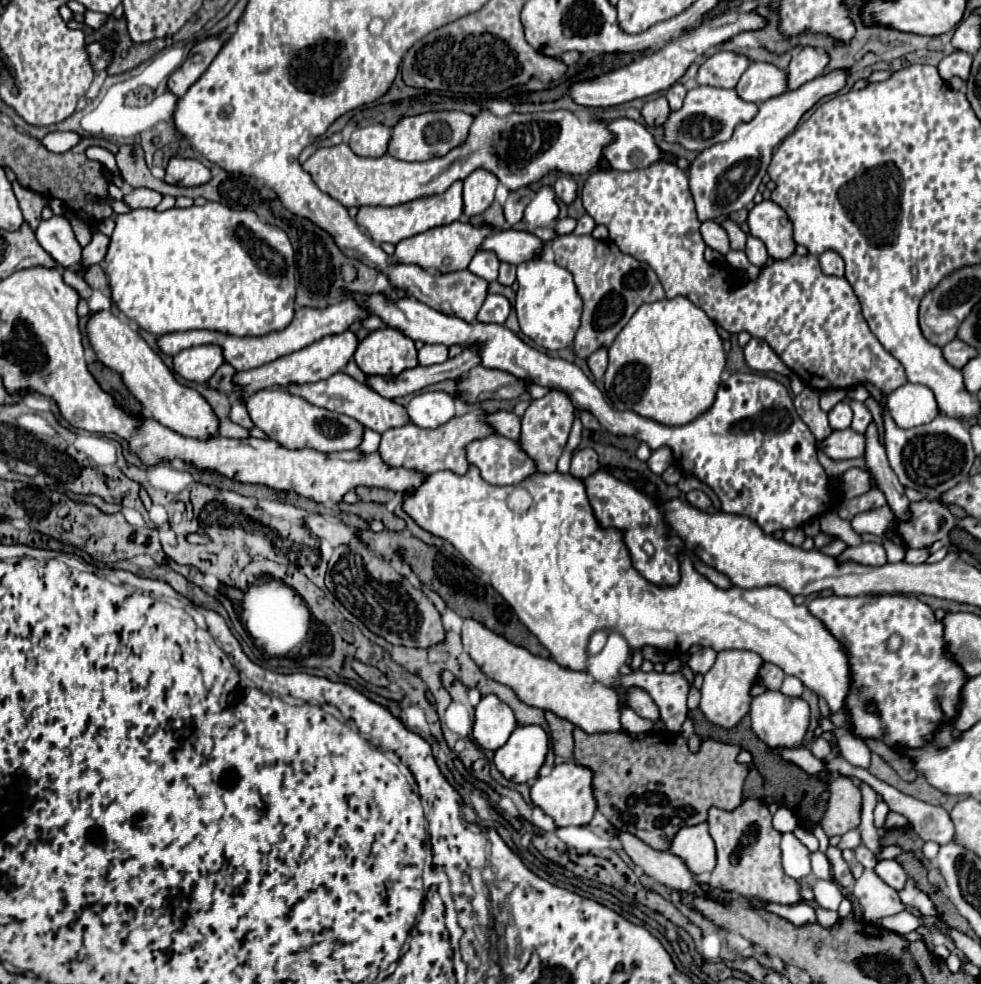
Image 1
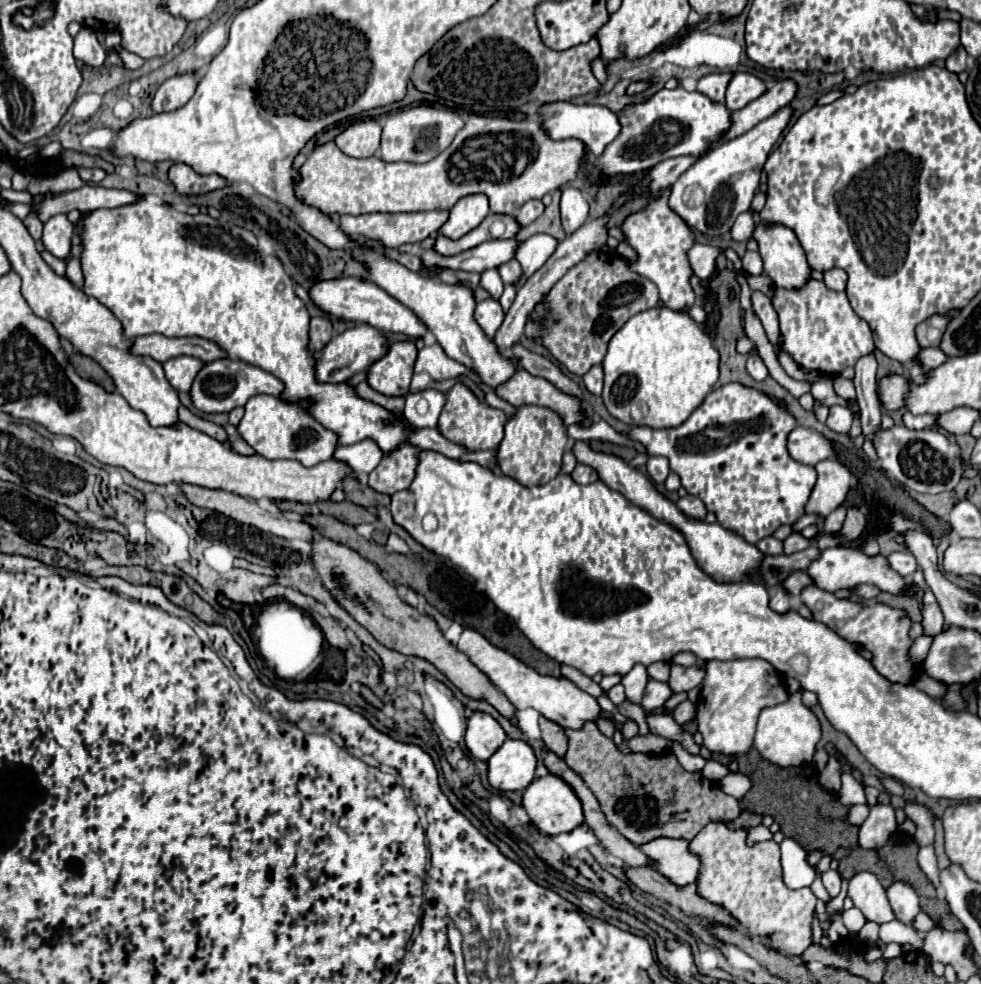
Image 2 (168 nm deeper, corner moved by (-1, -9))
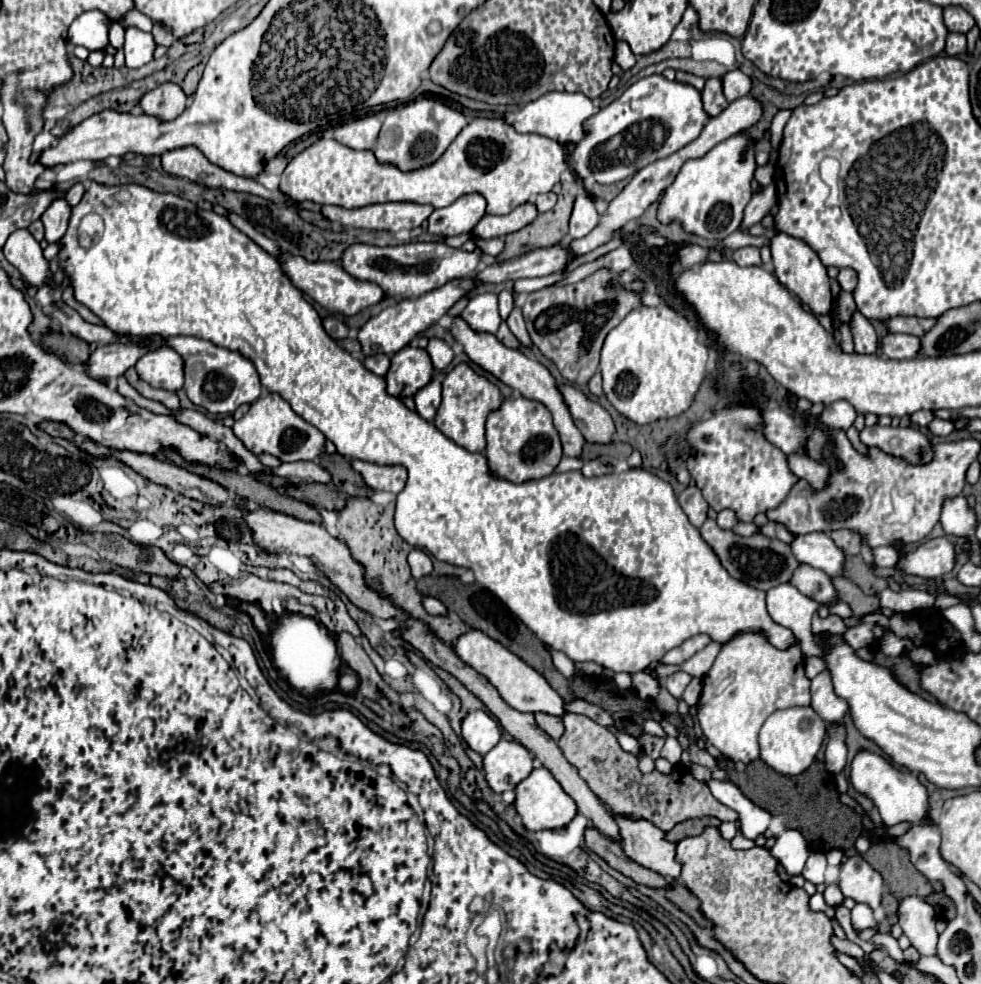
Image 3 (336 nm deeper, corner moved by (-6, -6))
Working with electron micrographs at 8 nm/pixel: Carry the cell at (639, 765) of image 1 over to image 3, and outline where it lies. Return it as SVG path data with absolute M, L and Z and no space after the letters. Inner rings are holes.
M565 714L563 724L565 732L557 740L557 746L561 748L569 764L579 770L579 776L589 784L597 798L615 814L645 818L663 832L671 830L683 820L701 816L715 816L719 820L731 822L737 820L737 812L715 800L707 784L695 780L689 770L675 770L667 776L657 770L653 770L651 774L641 774L637 768L637 756L625 752L619 746L611 728L605 728L583 714Z

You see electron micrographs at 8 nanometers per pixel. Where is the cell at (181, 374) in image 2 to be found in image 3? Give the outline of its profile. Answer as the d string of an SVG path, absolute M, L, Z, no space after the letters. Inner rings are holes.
M157 348L143 354L135 364L137 374L153 388L181 390L183 388L183 366L181 356L169 348Z

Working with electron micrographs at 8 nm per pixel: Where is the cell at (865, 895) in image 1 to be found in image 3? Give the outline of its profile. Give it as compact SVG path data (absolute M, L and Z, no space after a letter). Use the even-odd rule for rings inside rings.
M859 854L847 858L839 866L837 884L839 884L845 898L853 898L855 902L863 902L863 904L871 906L873 910L881 906L883 878Z

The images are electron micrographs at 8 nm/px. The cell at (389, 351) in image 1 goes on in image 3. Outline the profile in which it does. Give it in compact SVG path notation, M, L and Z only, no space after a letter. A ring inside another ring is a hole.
M405 346L391 358L391 368L385 376L387 392L399 398L407 386L407 396L415 396L417 390L431 382L433 372L431 358L423 348Z

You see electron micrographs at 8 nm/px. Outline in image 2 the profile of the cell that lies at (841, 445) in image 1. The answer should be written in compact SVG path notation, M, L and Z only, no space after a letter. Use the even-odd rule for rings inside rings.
M800 425L788 437L788 451L792 453L792 459L806 465L816 465L836 455L832 441L828 441L822 433Z

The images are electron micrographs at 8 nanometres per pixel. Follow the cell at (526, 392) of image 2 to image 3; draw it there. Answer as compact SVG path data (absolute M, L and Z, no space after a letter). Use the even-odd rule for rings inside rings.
M561 386L563 398L569 406L569 412L575 420L575 426L581 430L587 442L597 442L597 444L609 444L613 434L615 434L615 424L609 416L609 412L599 406L597 402L585 398L581 390L575 386Z

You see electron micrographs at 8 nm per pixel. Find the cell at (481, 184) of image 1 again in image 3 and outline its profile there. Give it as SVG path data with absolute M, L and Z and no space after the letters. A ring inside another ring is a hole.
M465 194L445 208L433 210L427 220L427 232L433 236L459 236L475 228L485 214L485 198L481 194Z

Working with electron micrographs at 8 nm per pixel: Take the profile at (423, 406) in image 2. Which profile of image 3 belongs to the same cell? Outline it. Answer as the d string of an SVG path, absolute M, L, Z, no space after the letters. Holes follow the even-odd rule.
M431 380L427 386L423 386L415 394L417 412L425 420L433 420L435 418L435 412L437 412L439 404L441 404L441 382L439 380Z

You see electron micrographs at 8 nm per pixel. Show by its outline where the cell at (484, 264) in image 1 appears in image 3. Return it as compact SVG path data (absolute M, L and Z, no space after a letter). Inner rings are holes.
M503 290L499 294L499 316L503 320L507 320L511 310L513 310L513 294L511 294L511 290Z

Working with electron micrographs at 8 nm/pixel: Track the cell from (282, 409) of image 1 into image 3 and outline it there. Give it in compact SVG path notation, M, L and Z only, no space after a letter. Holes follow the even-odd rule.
M269 392L257 398L251 404L249 412L233 424L233 434L255 456L265 452L277 456L281 462L315 460L319 454L323 454L323 444L325 444L325 436L313 424L305 422L299 414L295 414L289 402L285 402L279 394L269 394Z

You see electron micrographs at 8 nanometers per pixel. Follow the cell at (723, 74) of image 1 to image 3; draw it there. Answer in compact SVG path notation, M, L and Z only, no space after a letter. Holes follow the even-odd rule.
M709 78L703 92L701 92L701 100L703 100L703 110L713 118L719 116L729 102L725 100L725 96L721 94L721 80L719 78Z

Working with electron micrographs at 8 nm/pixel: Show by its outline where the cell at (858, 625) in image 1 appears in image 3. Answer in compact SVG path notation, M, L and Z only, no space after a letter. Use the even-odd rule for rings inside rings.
M799 564L789 582L801 594L813 598L819 604L827 604L827 602L837 600L837 594L833 590L831 578L823 570L817 570L817 568L809 566L809 564Z

